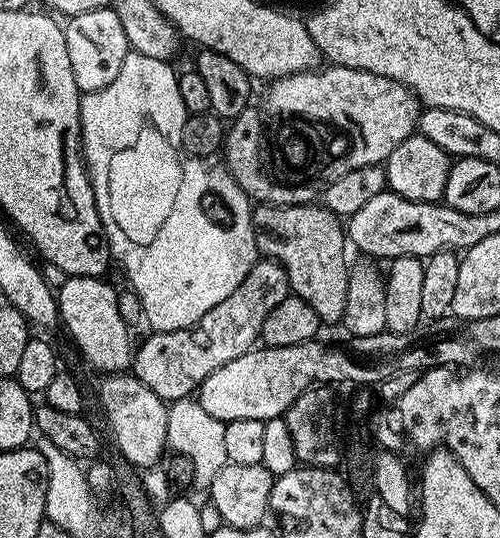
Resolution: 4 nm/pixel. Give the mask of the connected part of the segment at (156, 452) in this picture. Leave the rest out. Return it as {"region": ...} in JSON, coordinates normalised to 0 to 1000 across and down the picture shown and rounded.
{"region":[[[266,693],[204,697],[196,712],[196,742],[212,770],[212,786],[228,807],[228,823],[246,855],[270,872],[308,872],[324,844],[334,844],[332,814],[344,799],[342,766],[332,766],[334,743],[312,738]]]}

